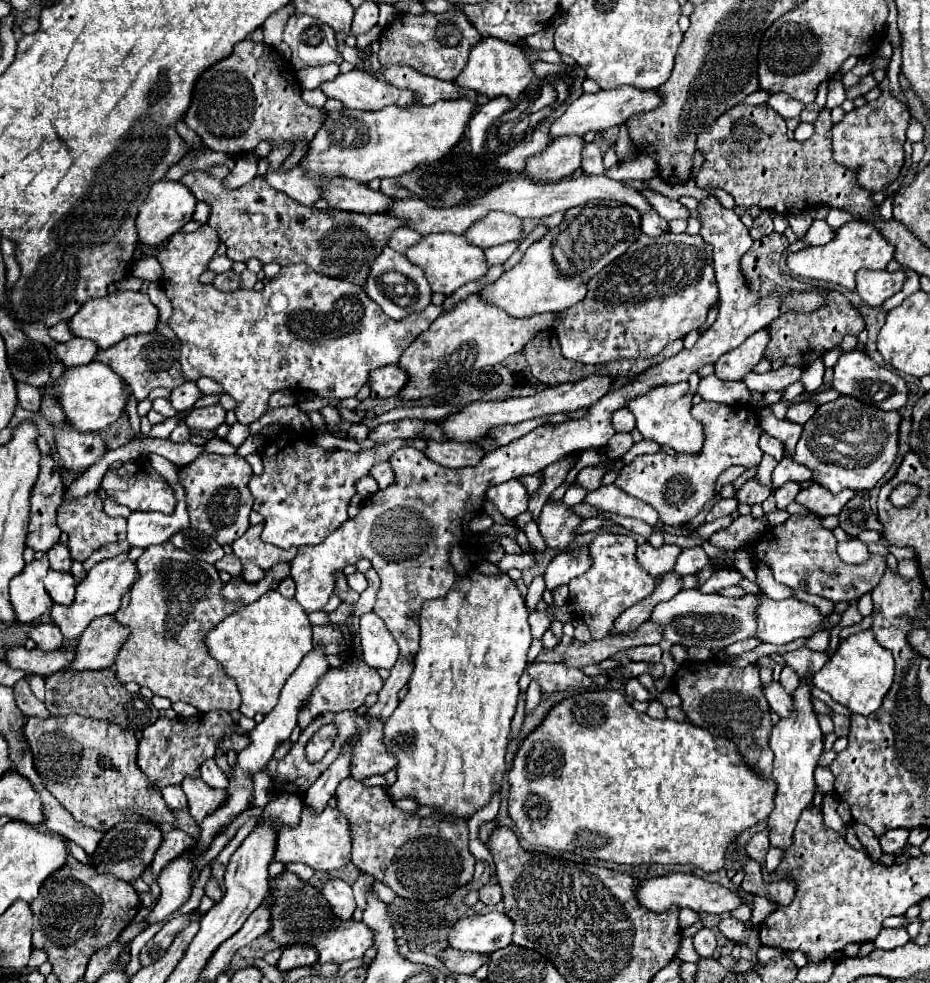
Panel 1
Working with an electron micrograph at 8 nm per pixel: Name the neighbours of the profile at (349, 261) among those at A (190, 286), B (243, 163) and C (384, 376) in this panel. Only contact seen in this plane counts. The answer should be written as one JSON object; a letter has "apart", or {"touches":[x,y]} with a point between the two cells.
{"A":{"touches":[323,274]},"B":{"touches":[239,186]},"C":"apart"}

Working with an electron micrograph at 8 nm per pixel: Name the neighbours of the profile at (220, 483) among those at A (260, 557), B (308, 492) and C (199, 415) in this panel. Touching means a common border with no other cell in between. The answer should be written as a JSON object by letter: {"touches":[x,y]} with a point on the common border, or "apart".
{"A":{"touches":[240,535]},"B":{"touches":[250,491]},"C":"apart"}

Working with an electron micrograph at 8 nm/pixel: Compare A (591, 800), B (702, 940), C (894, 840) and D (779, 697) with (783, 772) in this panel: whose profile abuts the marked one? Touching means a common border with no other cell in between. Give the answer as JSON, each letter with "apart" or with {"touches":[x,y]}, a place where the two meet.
{"A":{"touches":[773,798]},"B":"apart","C":"apart","D":{"touches":[791,708]}}

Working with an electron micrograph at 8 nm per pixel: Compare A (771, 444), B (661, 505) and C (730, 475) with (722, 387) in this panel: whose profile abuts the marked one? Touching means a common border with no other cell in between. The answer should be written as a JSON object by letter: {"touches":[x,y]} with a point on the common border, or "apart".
{"A":"apart","B":{"touches":[724,403]},"C":"apart"}

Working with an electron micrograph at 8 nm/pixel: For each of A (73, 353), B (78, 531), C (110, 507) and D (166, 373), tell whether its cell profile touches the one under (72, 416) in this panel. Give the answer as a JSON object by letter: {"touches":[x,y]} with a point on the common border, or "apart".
{"A":{"touches":[81,364]},"B":"apart","C":"apart","D":{"touches":[115,371]}}

